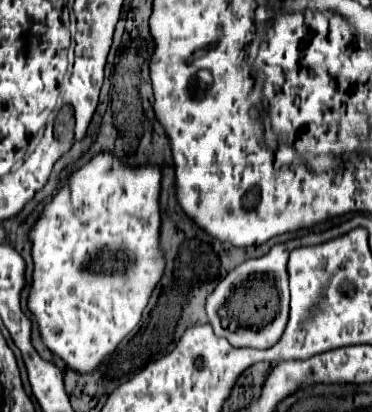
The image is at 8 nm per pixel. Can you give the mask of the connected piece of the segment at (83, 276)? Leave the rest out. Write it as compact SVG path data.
M110 152L98 154L94 156L84 168L76 170L68 184L64 188L60 188L52 202L44 208L44 214L36 220L32 232L30 232L30 240L32 240L32 258L34 258L34 278L32 278L32 290L30 290L30 298L28 298L28 306L30 310L36 314L38 324L40 324L40 334L44 344L58 354L62 360L66 360L66 364L78 372L92 372L106 356L110 356L116 346L122 342L122 338L140 322L142 310L148 304L148 298L156 286L156 282L162 278L162 270L164 270L164 258L160 254L158 248L158 232L160 232L160 210L158 210L158 194L160 194L160 170L158 166L126 166L122 162L116 162L114 156Z

